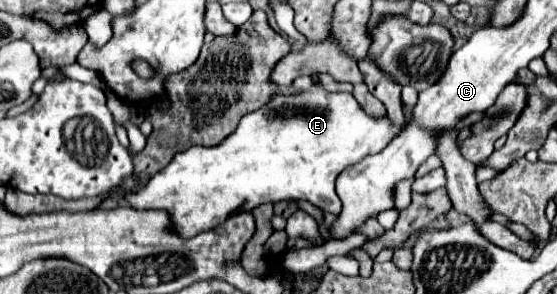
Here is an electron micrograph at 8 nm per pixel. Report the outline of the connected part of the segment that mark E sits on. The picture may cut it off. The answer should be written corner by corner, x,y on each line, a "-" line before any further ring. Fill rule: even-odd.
312,76
312,86
298,94
274,94
270,102
262,108
248,112
238,122
238,128
222,140
218,146
190,146
178,152
168,168
156,172
148,184
144,184
136,194
126,194
128,206
136,210
164,210
172,220
172,232
182,238
192,238
204,230
212,230
224,224
236,212
252,212
256,206
266,202
282,200
308,200
324,212
338,214
342,204
334,192
334,180
346,166
362,160
368,154
380,152
400,128
392,126
388,118
370,118
356,104
356,98
348,92
328,92

